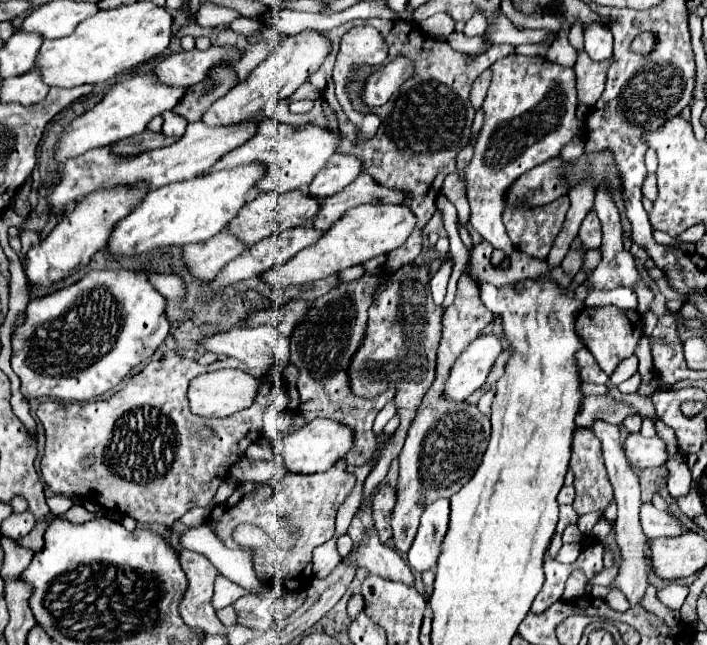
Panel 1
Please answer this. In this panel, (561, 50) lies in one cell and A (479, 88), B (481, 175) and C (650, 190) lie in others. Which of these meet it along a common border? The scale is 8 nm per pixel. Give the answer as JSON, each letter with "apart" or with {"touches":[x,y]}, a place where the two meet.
{"A":"apart","B":{"touches":[558,64]},"C":"apart"}

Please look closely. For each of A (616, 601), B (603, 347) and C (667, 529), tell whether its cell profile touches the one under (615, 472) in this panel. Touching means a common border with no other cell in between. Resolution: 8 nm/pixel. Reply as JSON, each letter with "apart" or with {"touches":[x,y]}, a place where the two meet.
{"A":{"touches":[621,592]},"B":"apart","C":{"touches":[640,522]}}

